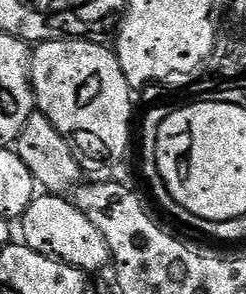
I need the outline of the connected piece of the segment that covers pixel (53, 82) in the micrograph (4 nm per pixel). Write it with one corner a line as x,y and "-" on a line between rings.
60,40
41,42
31,55
31,88
35,91
38,113
46,116
71,145
75,159
84,171
110,171
115,162
128,157
127,145
131,142
131,94
133,88
121,72
119,55
114,49
98,46
95,40

